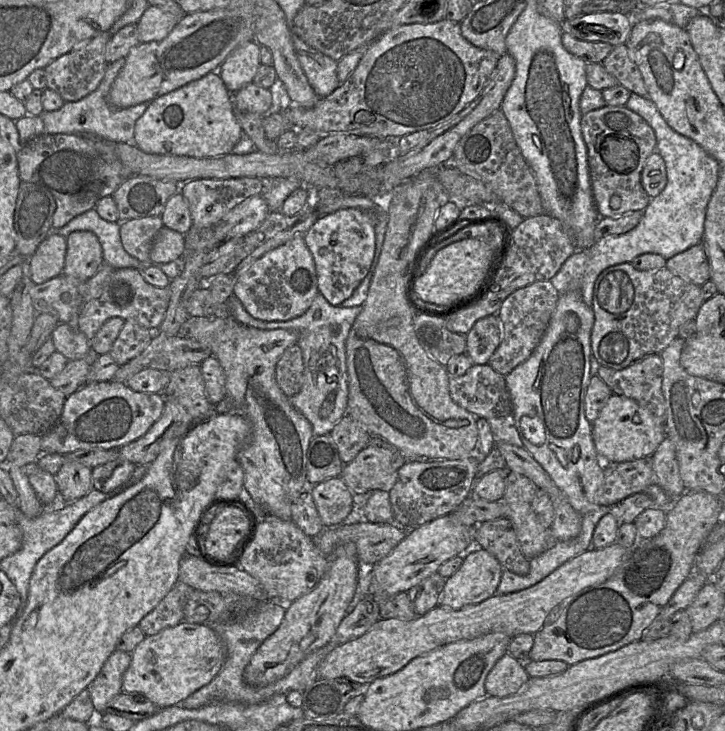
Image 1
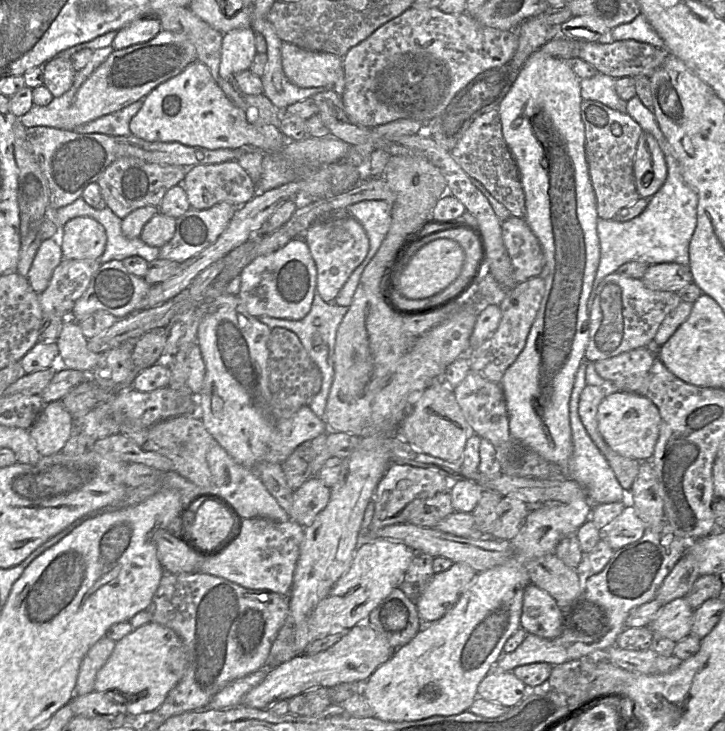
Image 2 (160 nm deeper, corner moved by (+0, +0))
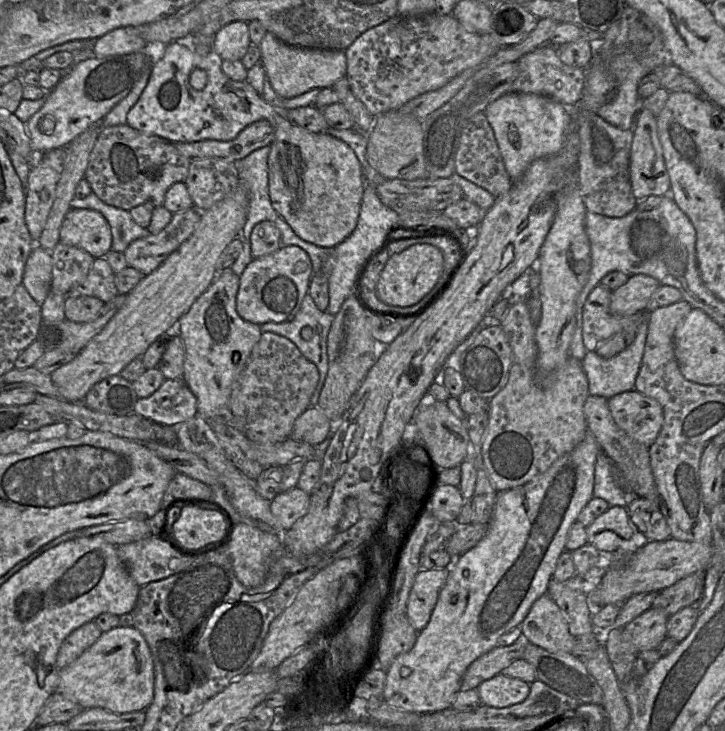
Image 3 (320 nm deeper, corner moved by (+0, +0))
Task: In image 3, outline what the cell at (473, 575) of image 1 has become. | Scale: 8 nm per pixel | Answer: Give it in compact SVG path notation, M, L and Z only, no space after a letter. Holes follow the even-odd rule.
M448 568L420 569L416 575L409 593L405 614L417 632L427 625L448 573Z

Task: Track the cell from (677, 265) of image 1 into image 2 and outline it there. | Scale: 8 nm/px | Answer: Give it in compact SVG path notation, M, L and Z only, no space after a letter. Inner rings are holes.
M660 263L648 267L642 282L650 290L676 292L691 284L693 277L689 265Z

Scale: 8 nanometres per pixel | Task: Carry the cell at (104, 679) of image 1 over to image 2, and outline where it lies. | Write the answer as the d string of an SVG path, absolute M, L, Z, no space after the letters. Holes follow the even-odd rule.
M105 635L88 650L80 665L75 695L87 695L94 691L96 675L111 656L115 644Z

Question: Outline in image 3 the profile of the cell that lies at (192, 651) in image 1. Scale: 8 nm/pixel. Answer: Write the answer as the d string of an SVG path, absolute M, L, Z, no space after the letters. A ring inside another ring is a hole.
M118 626L100 638L70 665L59 670L56 692L84 709L102 708L124 714L145 711L153 702L155 674L150 648L135 627Z

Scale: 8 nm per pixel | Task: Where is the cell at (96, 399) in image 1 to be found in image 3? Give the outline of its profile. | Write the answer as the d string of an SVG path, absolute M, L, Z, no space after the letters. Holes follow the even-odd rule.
M166 379L162 386L147 398L138 398L134 413L155 423L173 426L198 415L197 398L183 379Z

